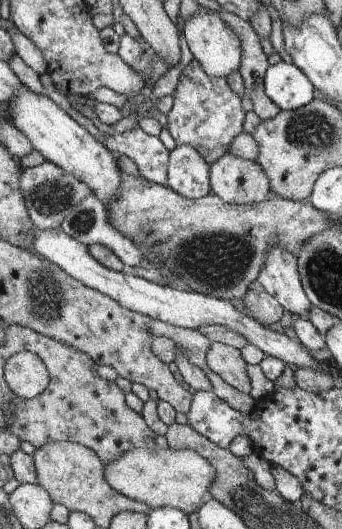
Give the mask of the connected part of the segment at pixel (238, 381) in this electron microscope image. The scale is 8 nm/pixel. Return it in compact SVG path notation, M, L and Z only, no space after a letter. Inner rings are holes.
M213 342L206 354L207 365L222 380L225 380L232 388L240 390L242 394L250 394L250 380L246 375L246 362L237 348Z

